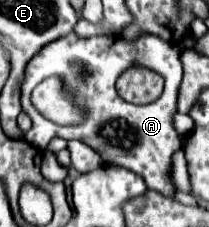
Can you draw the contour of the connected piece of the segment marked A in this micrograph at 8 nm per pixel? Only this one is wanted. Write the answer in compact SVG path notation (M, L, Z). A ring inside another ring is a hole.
M68 33L44 47L40 55L32 57L32 63L26 65L24 83L20 85L22 95L22 111L32 119L32 129L26 133L26 141L38 149L44 149L50 139L62 137L66 141L80 139L88 143L104 163L116 163L138 173L148 189L160 191L166 197L172 197L176 187L170 179L170 157L176 149L180 149L178 133L172 127L172 115L176 113L176 97L182 81L182 65L180 65L180 47L176 43L166 43L156 35L140 35L134 41L124 37L80 37L76 33ZM130 67L144 67L156 71L164 77L164 93L158 101L150 105L132 105L126 103L116 93L116 79L128 71ZM46 77L60 77L64 87L70 93L72 103L84 111L84 121L70 127L56 125L44 119L32 105L30 93L32 89L44 81Z

